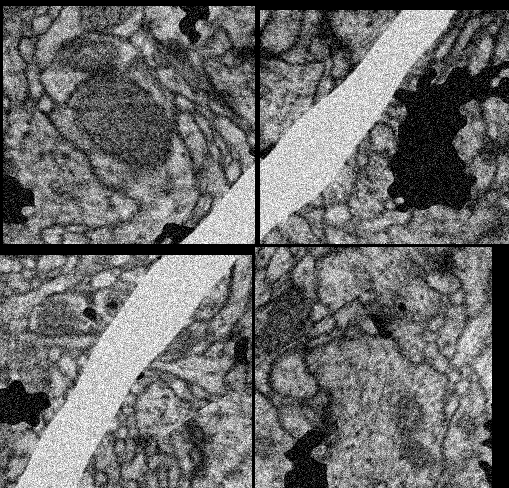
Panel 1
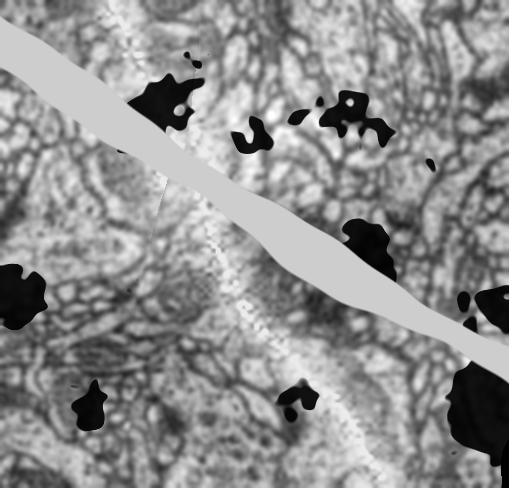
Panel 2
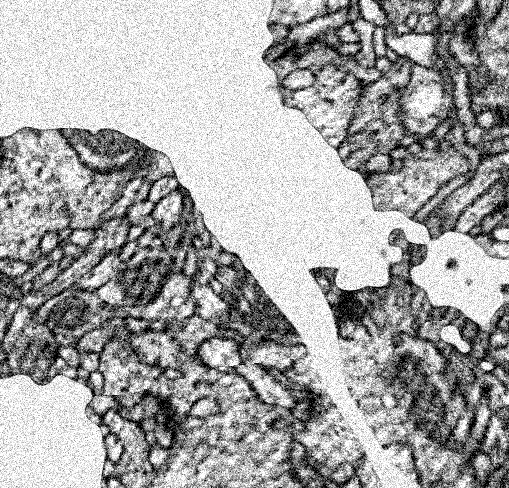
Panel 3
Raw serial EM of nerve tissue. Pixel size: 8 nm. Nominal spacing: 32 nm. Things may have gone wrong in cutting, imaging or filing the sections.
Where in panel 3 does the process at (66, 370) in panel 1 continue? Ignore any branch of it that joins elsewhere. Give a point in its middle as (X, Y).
(69, 353)

